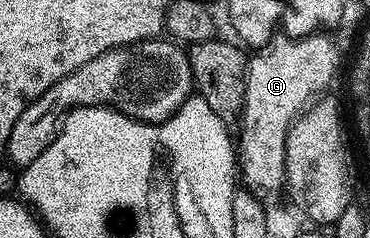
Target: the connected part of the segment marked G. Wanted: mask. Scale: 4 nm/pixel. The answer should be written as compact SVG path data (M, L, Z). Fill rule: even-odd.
M316 33L302 37L275 37L270 43L258 48L250 56L247 65L247 84L243 98L243 113L241 124L243 129L237 133L237 167L241 177L247 181L246 186L251 189L260 187L263 191L271 191L284 184L287 177L285 165L285 141L287 130L300 114L327 87L327 82L335 75L335 66L339 63L339 55L335 52L335 43L326 39L326 34Z

